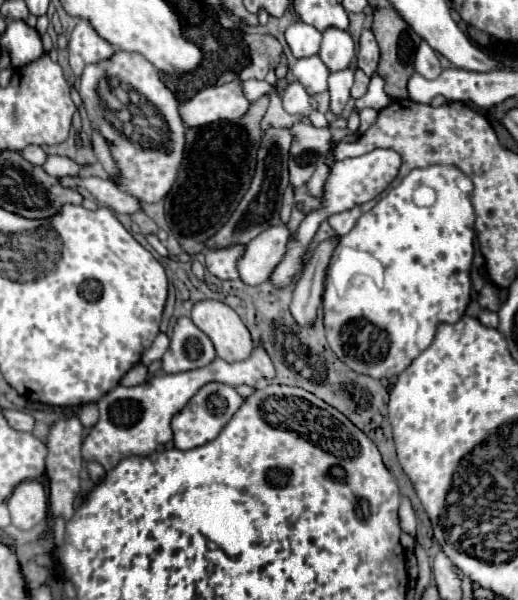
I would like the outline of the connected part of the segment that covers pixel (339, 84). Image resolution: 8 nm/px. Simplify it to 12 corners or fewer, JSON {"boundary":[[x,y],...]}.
{"boundary":[[353,70],[329,76],[329,112],[341,118]]}

